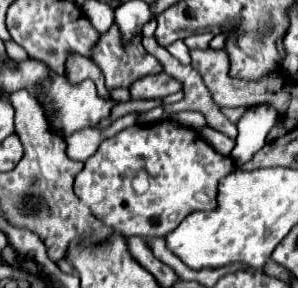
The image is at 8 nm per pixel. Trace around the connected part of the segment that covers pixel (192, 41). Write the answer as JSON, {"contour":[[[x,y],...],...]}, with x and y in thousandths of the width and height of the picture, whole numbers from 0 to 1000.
{"contour":[[[654,118],[654,125],[621,132],[621,153],[628,153],[628,167],[701,167],[708,132],[715,132],[715,118]]]}

